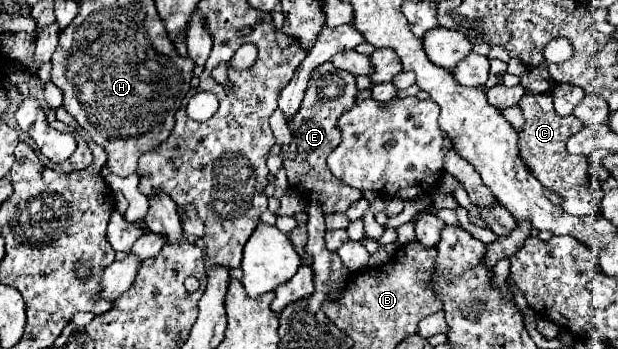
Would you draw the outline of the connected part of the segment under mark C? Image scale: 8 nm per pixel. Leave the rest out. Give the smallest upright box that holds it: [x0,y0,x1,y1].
[518,93,602,217]

